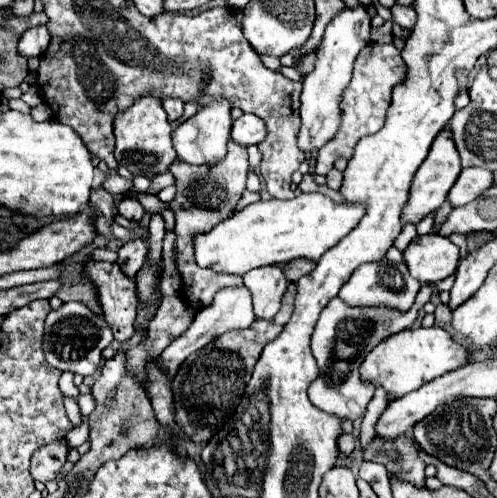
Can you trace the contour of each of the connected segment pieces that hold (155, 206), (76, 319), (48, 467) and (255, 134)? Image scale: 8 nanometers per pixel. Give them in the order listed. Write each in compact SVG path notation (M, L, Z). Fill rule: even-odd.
M129 190L129 192L123 194L123 198L135 198L135 200L139 200L139 202L143 204L143 208L145 208L147 212L151 212L151 214L155 214L155 212L163 212L163 210L171 210L171 204L161 202L157 196L149 194L149 192L143 192L143 194L141 194L141 192Z
M65 302L59 310L51 310L45 320L43 350L47 362L59 370L71 370L81 376L93 374L101 362L101 350L109 346L111 340L113 340L111 326L103 320L103 316L93 314L81 302Z
M59 440L55 444L47 444L43 448L39 448L33 458L31 458L31 474L35 480L47 482L55 478L55 472L65 464L65 456L67 456L69 444L67 440Z
M243 114L231 126L231 140L241 146L259 144L265 136L265 124L255 114Z

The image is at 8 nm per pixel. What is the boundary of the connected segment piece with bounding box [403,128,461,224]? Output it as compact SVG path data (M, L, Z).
M449 128L441 130L437 134L437 138L433 140L433 146L429 150L429 156L427 160L419 166L417 174L415 174L415 180L411 184L411 200L407 202L407 208L403 210L403 224L407 222L419 222L425 214L431 214L435 212L447 198L447 192L451 190L451 186L455 184L457 176L461 172L461 160L459 160L459 152L455 148L455 140L453 140L453 134Z

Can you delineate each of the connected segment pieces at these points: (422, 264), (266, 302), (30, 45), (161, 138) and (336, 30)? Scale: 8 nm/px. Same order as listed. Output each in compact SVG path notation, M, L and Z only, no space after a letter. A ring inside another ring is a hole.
M439 234L417 236L403 252L409 274L421 284L435 284L455 272L459 262L459 248Z
M281 266L255 268L243 276L243 282L253 294L255 316L261 320L271 320L279 312L281 298L289 284Z
M35 26L23 32L21 42L19 42L19 52L25 56L41 56L41 52L47 50L51 42L51 34L47 30L47 26Z
M153 96L139 98L131 108L123 110L115 118L115 158L121 166L125 166L133 176L145 176L153 178L155 174L161 174L169 168L169 164L177 158L175 148L171 144L171 124L167 120L167 114L163 112L161 100Z
M345 8L335 16L323 36L323 42L317 48L317 60L313 72L309 72L303 80L303 92L301 92L301 128L297 132L297 146L305 154L315 156L323 144L335 138L339 126L341 126L341 100L343 92L347 90L351 82L351 70L353 62L359 54L359 50L369 42L369 28L371 18L365 12L365 8Z

